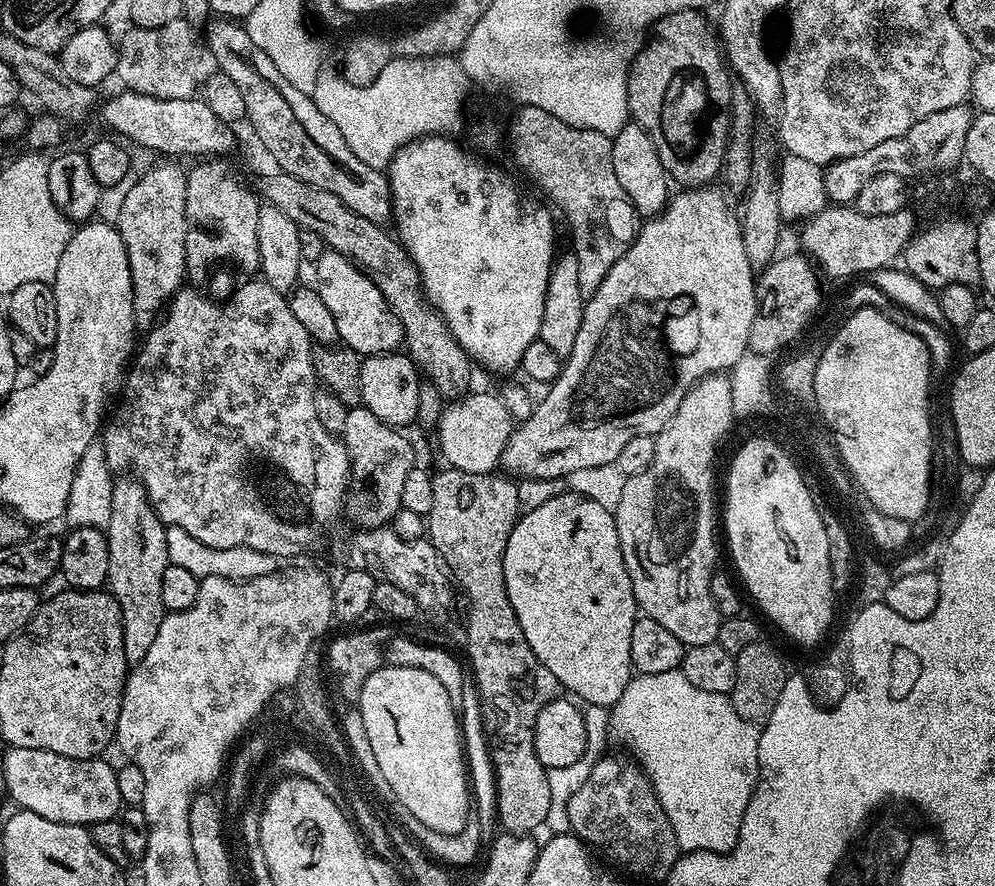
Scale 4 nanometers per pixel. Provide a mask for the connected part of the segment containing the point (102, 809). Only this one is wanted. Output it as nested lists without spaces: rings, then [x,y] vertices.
[[[9,747],[7,751],[8,753],[4,756],[4,788],[8,791],[9,798],[16,803],[17,809],[42,814],[42,818],[50,822],[85,826],[111,820],[121,811],[116,768],[108,765],[104,758],[75,760],[66,758],[62,754],[54,754],[50,750],[34,750],[33,748]]]

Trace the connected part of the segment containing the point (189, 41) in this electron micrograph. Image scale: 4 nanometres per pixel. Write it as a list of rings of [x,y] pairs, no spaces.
[[[183,18],[174,22],[166,22],[166,26],[157,28],[129,27],[129,32],[118,40],[118,59],[115,75],[129,92],[146,94],[150,98],[186,98],[195,97],[201,91],[202,85],[214,72],[214,61],[208,51],[205,41],[196,37],[197,29],[187,24]]]

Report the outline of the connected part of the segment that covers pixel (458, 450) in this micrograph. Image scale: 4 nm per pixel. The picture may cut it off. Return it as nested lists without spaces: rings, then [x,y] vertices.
[[[469,391],[459,400],[449,403],[440,413],[434,425],[436,444],[444,455],[443,463],[470,474],[496,472],[501,467],[500,459],[506,450],[514,421],[506,410],[503,399],[492,392]]]

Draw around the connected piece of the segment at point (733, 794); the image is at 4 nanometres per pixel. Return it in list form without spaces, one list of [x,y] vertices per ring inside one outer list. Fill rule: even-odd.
[[[680,670],[662,674],[636,674],[610,709],[612,732],[629,748],[648,775],[662,810],[674,830],[681,853],[728,852],[738,842],[742,814],[760,779],[758,742],[760,728],[746,722],[722,693],[698,690]]]

